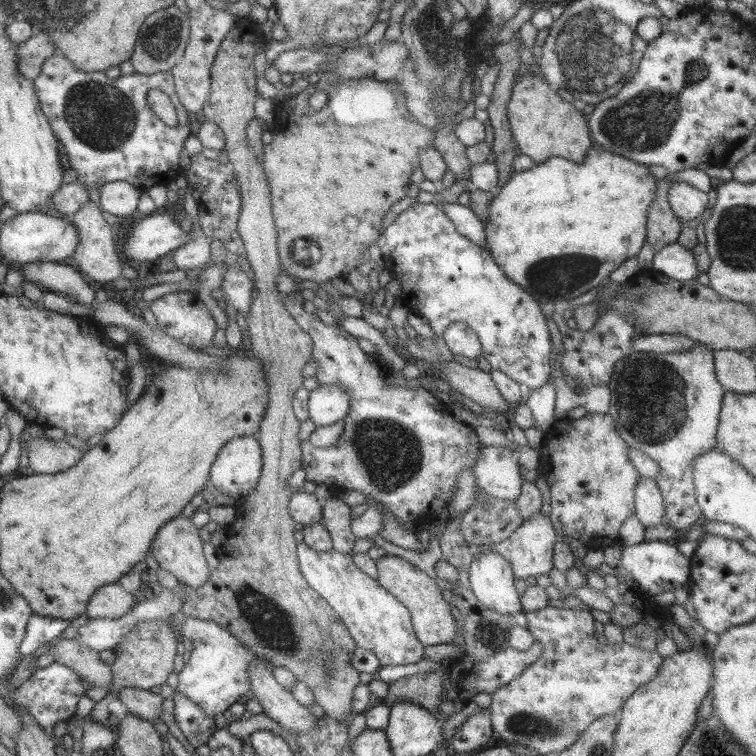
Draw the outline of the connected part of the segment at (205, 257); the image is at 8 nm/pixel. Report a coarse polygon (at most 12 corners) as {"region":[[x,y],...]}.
{"region":[[185,188],[184,212],[191,220],[189,242],[172,252],[179,270],[209,262],[210,238],[198,222],[199,207]]}

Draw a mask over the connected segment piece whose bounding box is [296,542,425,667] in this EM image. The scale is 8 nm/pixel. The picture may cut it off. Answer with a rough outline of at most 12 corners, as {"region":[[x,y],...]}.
{"region":[[296,557],[305,582],[380,667],[413,664],[425,646],[407,608],[352,557]]}

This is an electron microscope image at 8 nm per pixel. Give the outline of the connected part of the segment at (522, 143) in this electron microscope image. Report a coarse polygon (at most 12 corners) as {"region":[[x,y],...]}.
{"region":[[535,69],[505,108],[517,153],[581,162],[584,113]]}

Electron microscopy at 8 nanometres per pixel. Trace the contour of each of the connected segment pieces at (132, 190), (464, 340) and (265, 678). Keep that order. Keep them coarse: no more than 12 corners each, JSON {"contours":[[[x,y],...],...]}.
{"contours":[[[124,180],[99,188],[100,210],[116,217],[135,212],[143,191]],[[464,323],[448,325],[440,338],[453,354],[473,359],[479,339]],[[247,667],[249,688],[263,714],[290,733],[319,718],[283,689],[271,667]]]}

